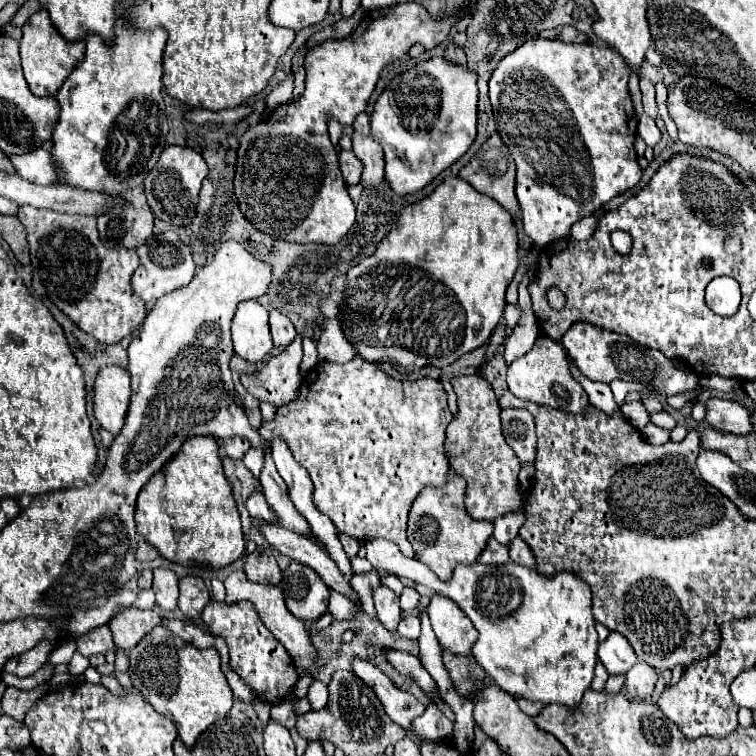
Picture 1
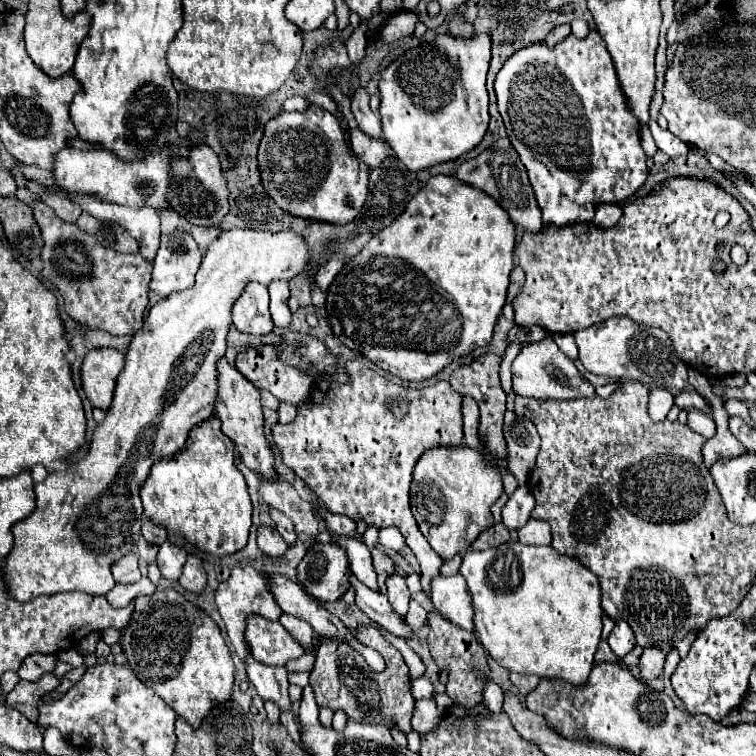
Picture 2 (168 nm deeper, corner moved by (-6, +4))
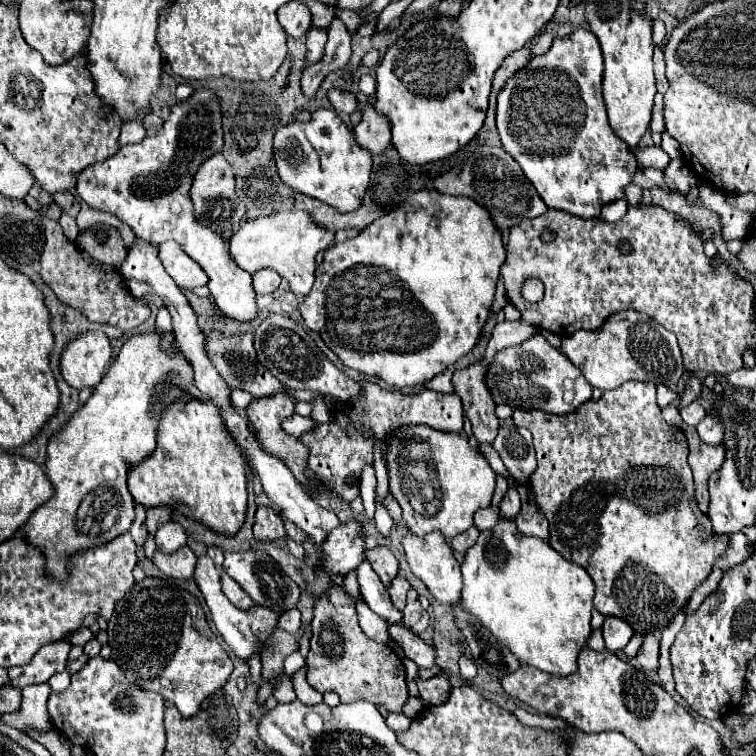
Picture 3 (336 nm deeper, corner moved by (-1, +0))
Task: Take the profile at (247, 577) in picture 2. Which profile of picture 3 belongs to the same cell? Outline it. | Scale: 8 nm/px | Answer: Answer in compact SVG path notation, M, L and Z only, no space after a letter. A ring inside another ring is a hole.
M221 572L221 586L223 586L223 594L229 598L229 602L235 608L249 610L253 606L253 600L245 594L245 590L227 572Z

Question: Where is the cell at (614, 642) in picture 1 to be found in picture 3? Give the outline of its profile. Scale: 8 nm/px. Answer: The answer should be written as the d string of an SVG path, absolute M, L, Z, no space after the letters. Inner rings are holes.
M605 618L603 624L603 638L605 638L605 646L607 650L611 650L613 654L619 654L627 642L633 636L633 628L627 622L621 622L621 618Z

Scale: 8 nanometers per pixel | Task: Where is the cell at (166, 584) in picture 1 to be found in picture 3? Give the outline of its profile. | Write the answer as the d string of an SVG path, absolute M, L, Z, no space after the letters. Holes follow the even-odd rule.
M167 522L157 530L155 542L157 542L157 550L161 550L163 554L173 554L187 544L187 536L179 524Z

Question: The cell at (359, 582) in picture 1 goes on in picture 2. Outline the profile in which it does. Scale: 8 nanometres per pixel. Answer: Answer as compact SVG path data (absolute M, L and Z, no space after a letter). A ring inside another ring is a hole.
M372 548L372 560L374 560L374 568L376 568L376 574L378 574L378 586L380 586L380 592L386 592L386 578L390 574L394 574L394 562L388 554L384 554L382 550L378 548Z

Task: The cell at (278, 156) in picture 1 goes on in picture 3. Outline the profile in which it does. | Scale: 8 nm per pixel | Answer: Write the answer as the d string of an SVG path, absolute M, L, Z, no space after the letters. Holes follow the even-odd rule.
M311 116L305 124L293 120L277 128L273 138L273 160L281 182L291 190L315 198L341 214L355 212L361 206L371 174L371 154L353 142L353 134L347 134L339 118L333 116L331 124L329 116Z

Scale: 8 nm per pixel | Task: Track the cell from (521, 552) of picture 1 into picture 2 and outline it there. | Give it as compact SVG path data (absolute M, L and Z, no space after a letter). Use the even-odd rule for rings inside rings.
M530 518L530 520L518 530L518 540L520 540L522 544L532 544L532 546L546 546L546 544L550 544L550 542L552 542L552 534L550 534L548 522Z

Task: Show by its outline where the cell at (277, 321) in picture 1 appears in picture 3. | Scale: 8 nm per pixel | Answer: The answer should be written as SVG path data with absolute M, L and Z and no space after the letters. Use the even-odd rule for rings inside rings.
M259 270L253 274L253 286L257 294L273 294L281 284L281 276L275 270Z

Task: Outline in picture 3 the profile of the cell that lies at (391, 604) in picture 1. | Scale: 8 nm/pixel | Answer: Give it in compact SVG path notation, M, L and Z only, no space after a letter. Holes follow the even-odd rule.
M393 578L391 586L389 586L389 596L391 596L391 602L397 610L403 610L405 608L405 598L407 598L407 592L409 592L409 582L405 578Z

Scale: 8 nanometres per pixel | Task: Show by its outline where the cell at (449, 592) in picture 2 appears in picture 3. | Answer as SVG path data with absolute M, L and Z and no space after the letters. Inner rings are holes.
M407 532L403 538L403 548L405 548L405 556L407 556L411 572L427 586L431 598L439 604L455 606L461 600L461 586L463 586L461 570L453 558L451 546L445 542L445 538L441 538L441 534L431 534L429 538L417 538L415 534Z

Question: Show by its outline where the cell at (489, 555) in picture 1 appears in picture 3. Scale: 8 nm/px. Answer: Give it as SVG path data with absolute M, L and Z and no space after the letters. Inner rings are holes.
M469 528L463 536L459 534L457 538L453 538L453 540L451 540L451 546L453 546L455 550L459 550L459 552L467 552L467 550L477 542L479 534L481 534L481 532L479 532L477 528Z

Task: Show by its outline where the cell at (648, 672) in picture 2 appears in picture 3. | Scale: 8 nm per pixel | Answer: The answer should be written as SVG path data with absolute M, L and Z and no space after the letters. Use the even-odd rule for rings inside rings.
M647 634L641 650L637 652L637 662L645 670L655 672L657 670L657 660L659 660L659 638L655 634Z

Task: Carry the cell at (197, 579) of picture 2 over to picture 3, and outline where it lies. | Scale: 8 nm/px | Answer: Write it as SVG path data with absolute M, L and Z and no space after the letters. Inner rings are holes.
M183 546L181 550L177 550L177 554L161 554L161 552L155 552L153 564L163 574L167 574L171 578L187 580L187 578L193 578L197 558L195 558L195 554L193 554L193 550L189 546Z

